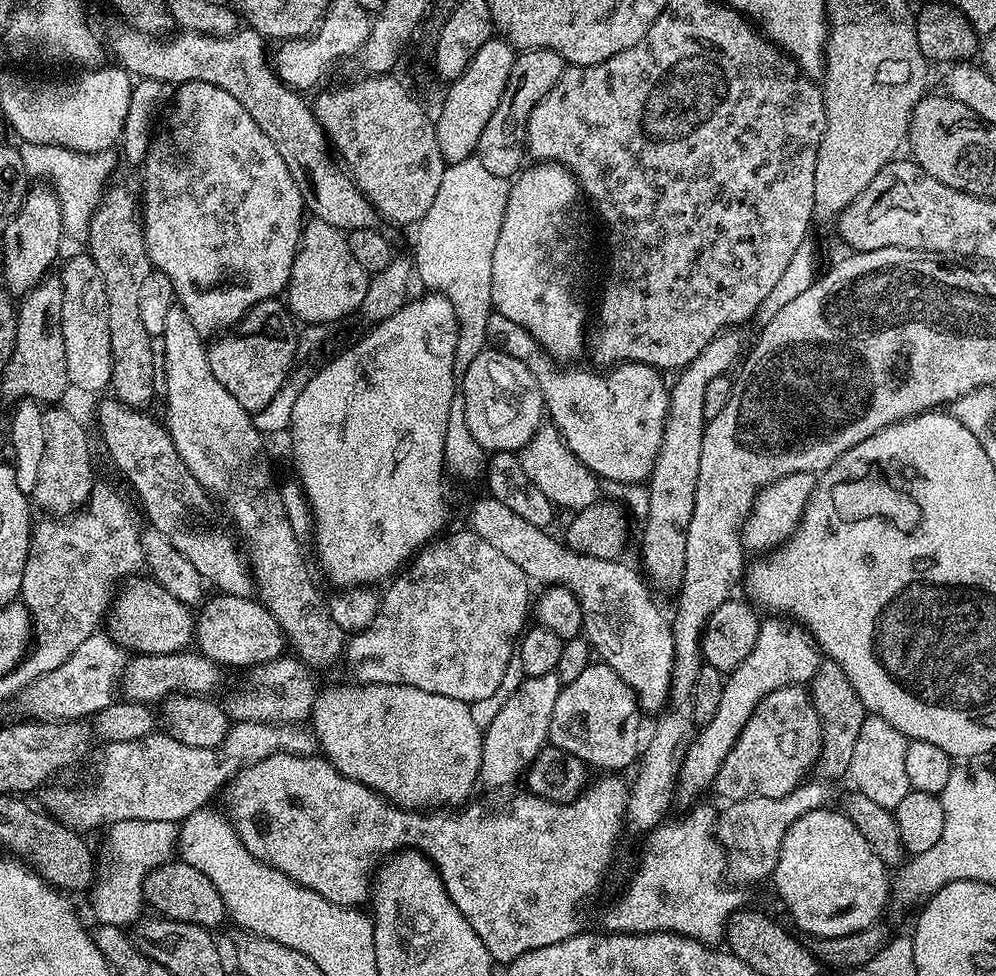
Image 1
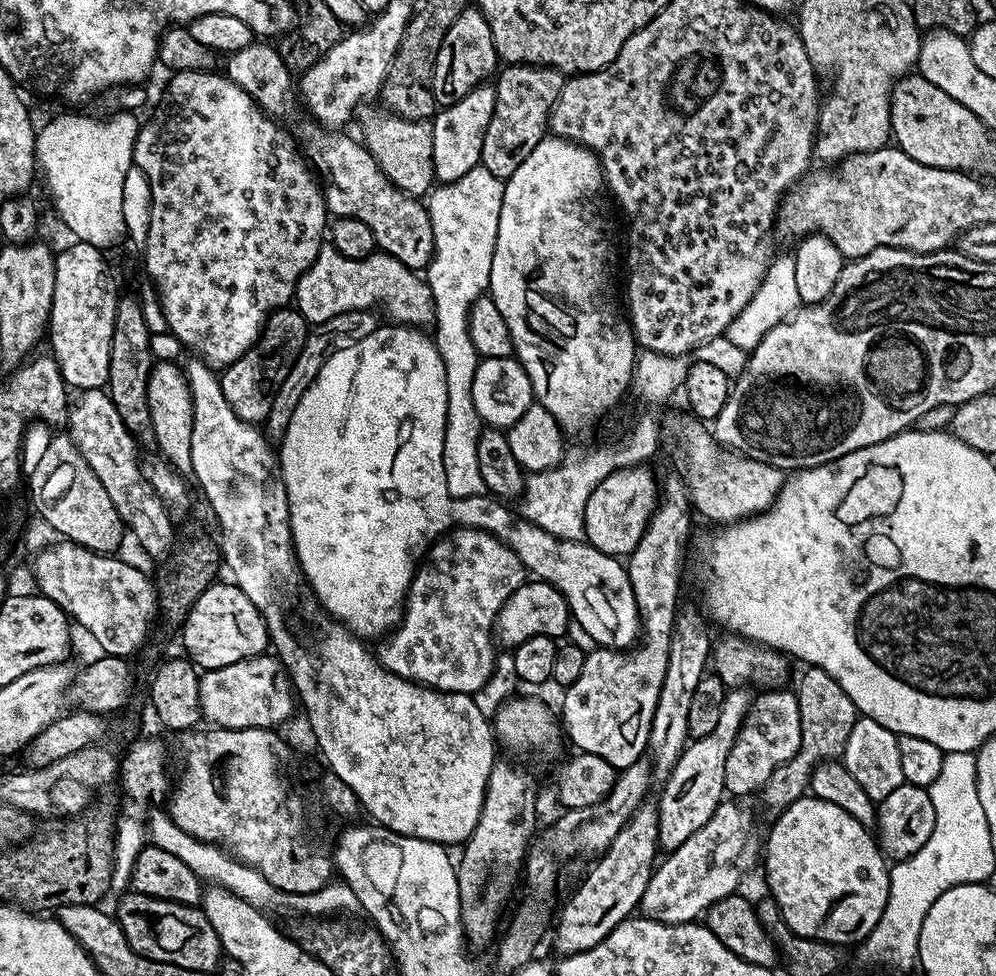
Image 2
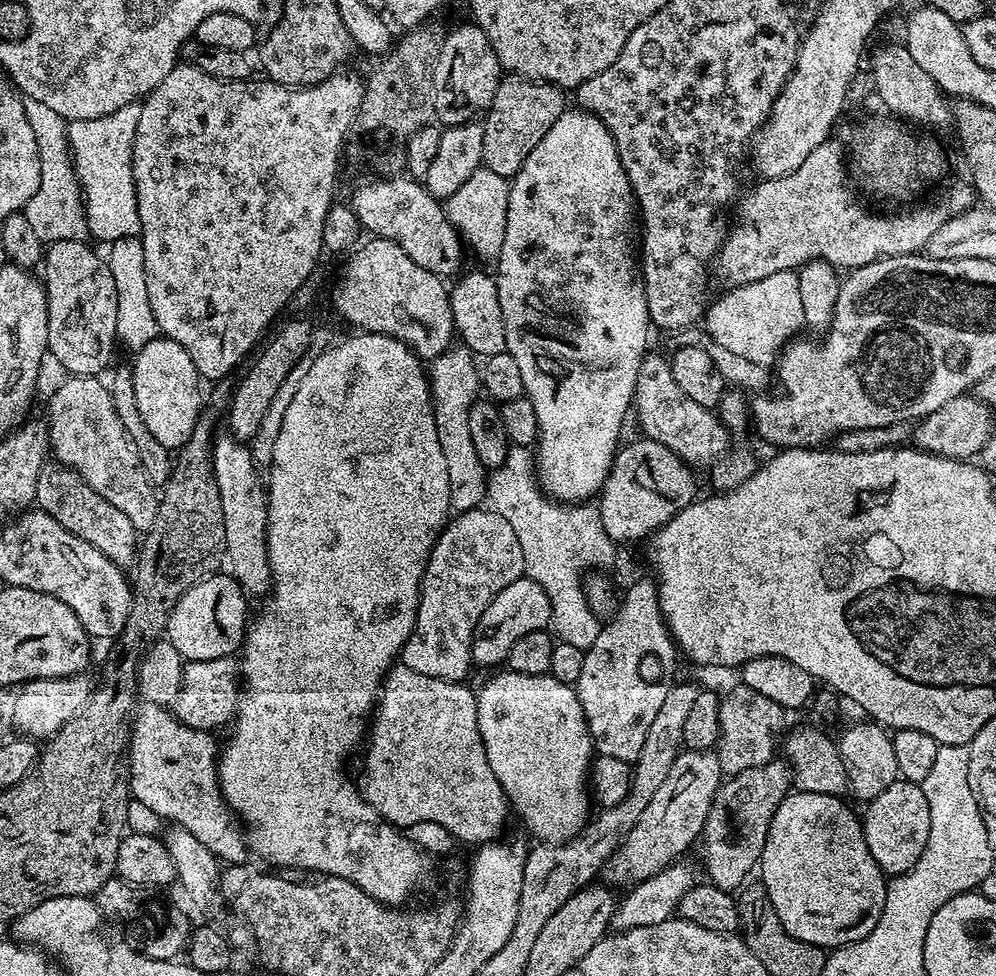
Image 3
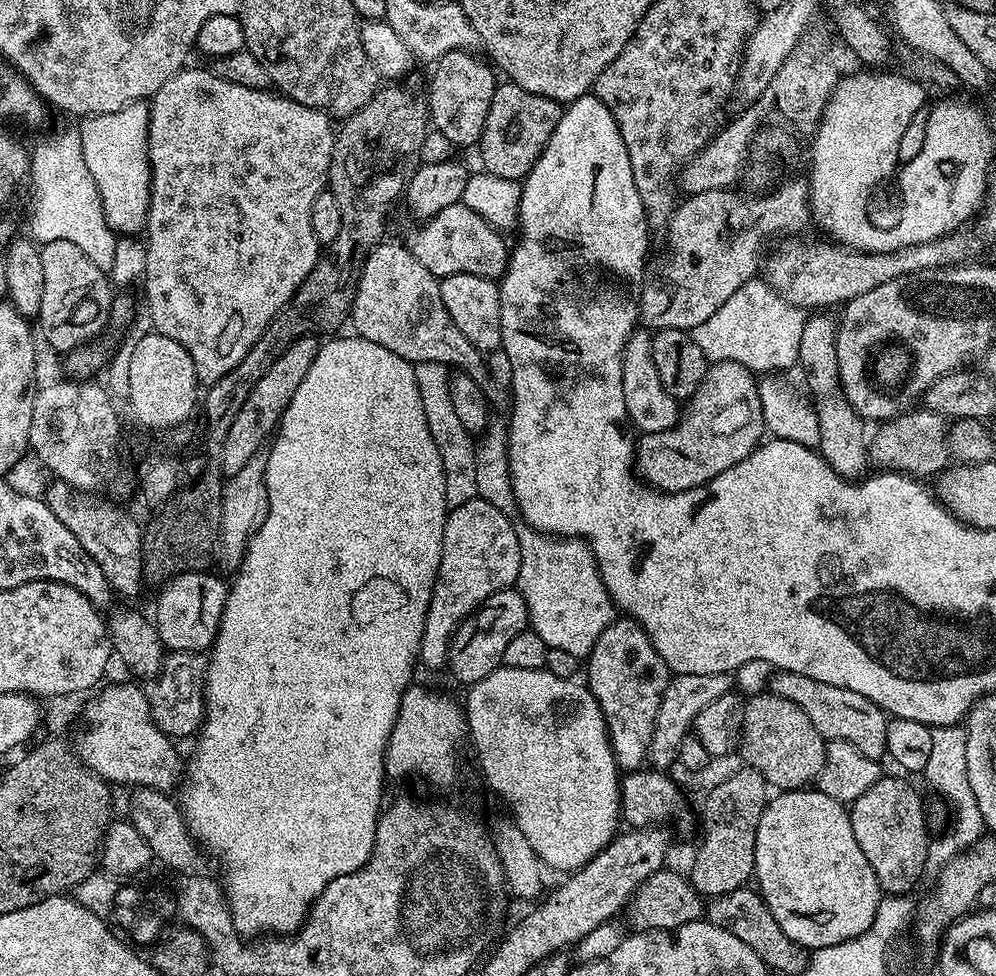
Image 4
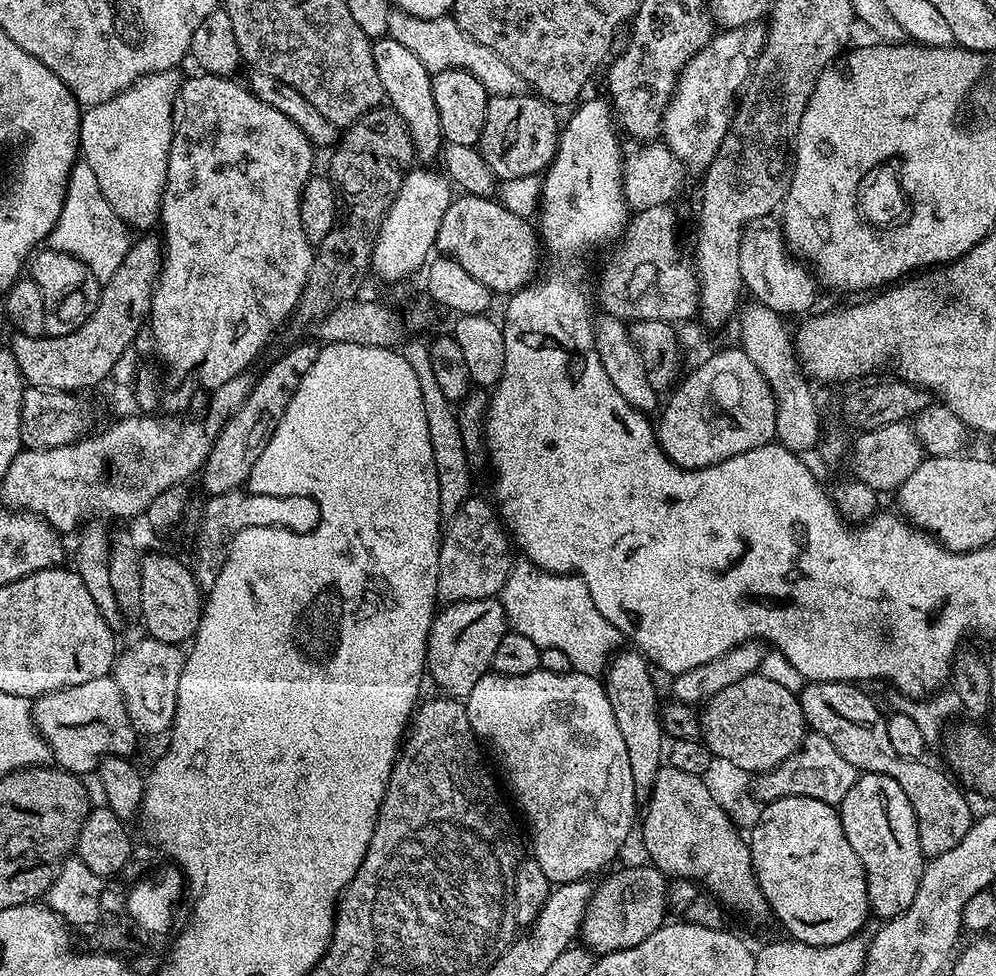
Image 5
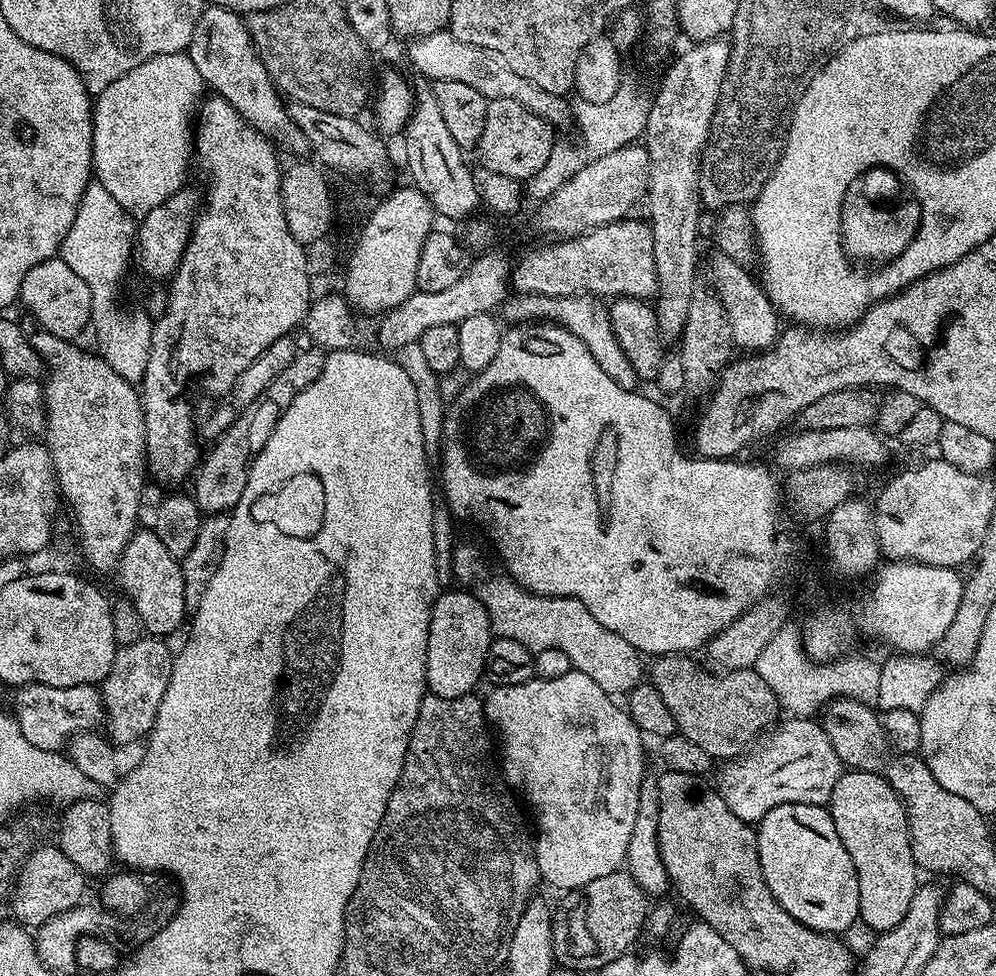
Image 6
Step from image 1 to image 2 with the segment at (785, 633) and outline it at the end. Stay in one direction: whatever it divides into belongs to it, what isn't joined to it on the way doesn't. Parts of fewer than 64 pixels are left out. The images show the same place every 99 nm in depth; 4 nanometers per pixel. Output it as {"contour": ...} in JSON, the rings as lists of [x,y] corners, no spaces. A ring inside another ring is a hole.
{"contour":[[[747,687],[728,689],[713,732],[706,734],[706,738],[692,740],[678,758],[667,780],[663,781],[661,788],[664,789],[658,799],[658,844],[661,849],[673,850],[682,846],[686,838],[709,822],[710,816],[725,799],[726,758],[730,758],[730,750],[734,750],[740,727],[744,725],[746,714],[752,708],[754,696],[748,692],[751,691]]]}

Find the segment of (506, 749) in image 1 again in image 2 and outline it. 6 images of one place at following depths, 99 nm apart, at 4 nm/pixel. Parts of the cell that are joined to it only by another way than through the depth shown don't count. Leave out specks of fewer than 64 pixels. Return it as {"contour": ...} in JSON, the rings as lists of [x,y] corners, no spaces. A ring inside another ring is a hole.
{"contour":[[[504,758],[497,759],[486,782],[478,826],[474,826],[472,835],[463,845],[464,853],[460,860],[458,856],[456,864],[464,939],[473,949],[484,948],[488,943],[491,945],[497,935],[496,919],[512,892],[512,882],[515,878],[517,881],[518,869],[533,843],[532,827],[535,824],[536,784],[531,774]]]}

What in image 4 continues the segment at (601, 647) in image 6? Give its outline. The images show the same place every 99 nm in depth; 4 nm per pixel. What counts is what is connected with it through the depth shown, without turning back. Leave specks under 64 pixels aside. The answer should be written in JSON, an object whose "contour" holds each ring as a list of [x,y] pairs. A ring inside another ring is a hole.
{"contour":[[[523,522],[516,524],[516,533],[520,535],[522,562],[518,566],[518,578],[514,587],[526,602],[531,631],[536,632],[538,638],[542,638],[542,642],[546,642],[549,648],[566,650],[579,658],[588,657],[602,630],[610,626],[614,619],[614,605],[600,577],[592,549],[579,538],[545,536],[543,532],[534,532],[529,524]]]}

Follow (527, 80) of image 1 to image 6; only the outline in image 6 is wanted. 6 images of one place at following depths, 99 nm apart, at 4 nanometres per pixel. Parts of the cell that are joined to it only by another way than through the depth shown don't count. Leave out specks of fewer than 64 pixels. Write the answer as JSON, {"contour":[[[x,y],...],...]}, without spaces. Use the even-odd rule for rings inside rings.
{"contour":[[[510,98],[489,100],[486,110],[486,126],[482,126],[482,138],[478,145],[483,171],[494,174],[506,174],[506,178],[514,178],[527,182],[542,166],[546,166],[546,158],[550,158],[550,150],[554,139],[553,125],[538,114],[534,114],[522,102],[514,102]]]}

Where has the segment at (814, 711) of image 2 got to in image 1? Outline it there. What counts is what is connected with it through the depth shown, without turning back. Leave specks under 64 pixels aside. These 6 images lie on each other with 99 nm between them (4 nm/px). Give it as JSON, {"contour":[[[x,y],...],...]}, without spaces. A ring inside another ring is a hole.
{"contour":[[[825,659],[810,681],[812,704],[820,719],[820,729],[824,731],[822,755],[814,769],[815,775],[821,781],[833,782],[839,776],[848,776],[850,758],[854,758],[854,742],[858,742],[858,730],[862,730],[862,722],[866,718],[866,709],[862,698],[850,684],[850,678],[833,660]]]}

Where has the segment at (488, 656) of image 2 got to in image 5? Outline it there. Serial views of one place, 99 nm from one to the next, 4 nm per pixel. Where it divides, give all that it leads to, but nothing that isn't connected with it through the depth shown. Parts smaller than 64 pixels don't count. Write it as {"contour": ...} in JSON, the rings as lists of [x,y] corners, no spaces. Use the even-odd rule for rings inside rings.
{"contour":[[[470,498],[460,507],[458,514],[454,514],[443,525],[436,594],[444,604],[499,597],[510,574],[514,563],[514,548],[497,509],[489,501],[488,504],[484,500]]]}

